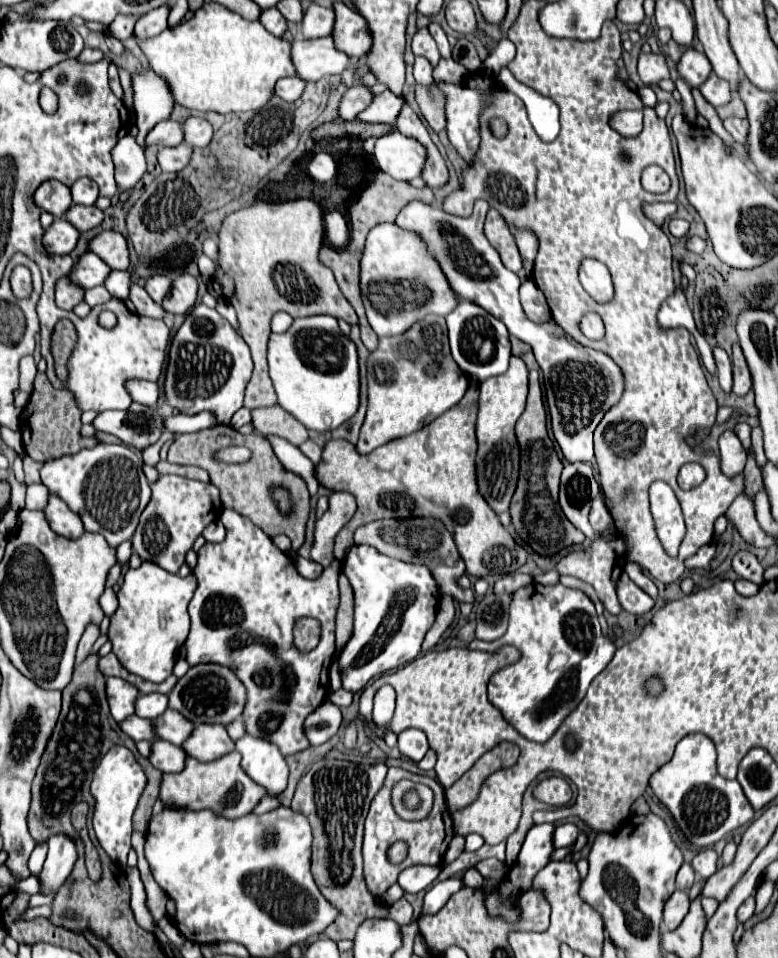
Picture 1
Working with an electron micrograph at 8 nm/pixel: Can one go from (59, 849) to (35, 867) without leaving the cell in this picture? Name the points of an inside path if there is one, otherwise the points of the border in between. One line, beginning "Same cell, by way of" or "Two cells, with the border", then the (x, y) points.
Two cells, with the border (39, 874), (40, 871), (42, 871), (43, 869), (47, 857), (47, 850), (49, 849), (48, 840)

